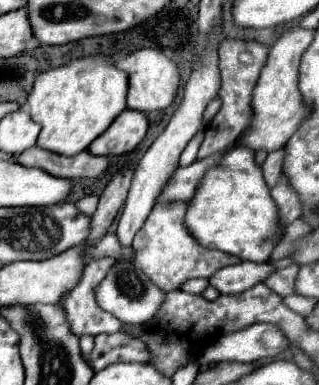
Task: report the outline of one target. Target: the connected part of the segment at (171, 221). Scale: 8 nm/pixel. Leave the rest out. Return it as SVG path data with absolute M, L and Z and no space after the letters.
M186 202L176 204L176 208L164 208L164 204L156 204L154 210L150 212L148 220L140 228L140 232L134 236L134 244L132 244L136 248L134 264L162 292L178 290L186 280L192 280L192 278L210 278L214 272L218 272L218 268L240 262L236 256L200 246L188 234L186 226L184 226L184 212L186 212Z

